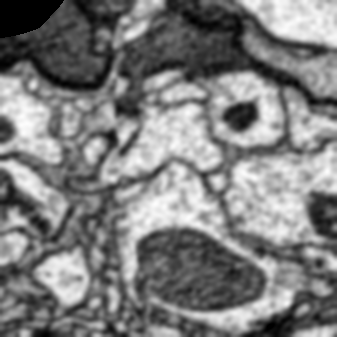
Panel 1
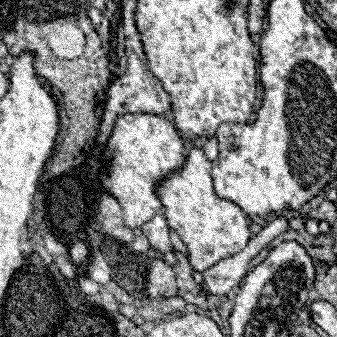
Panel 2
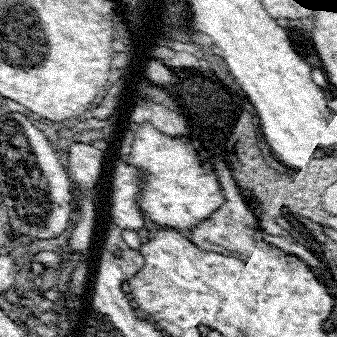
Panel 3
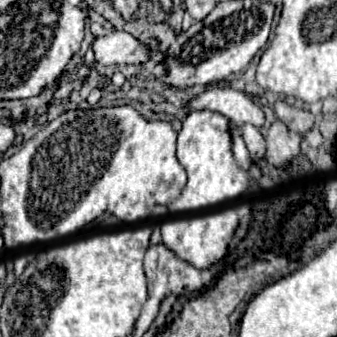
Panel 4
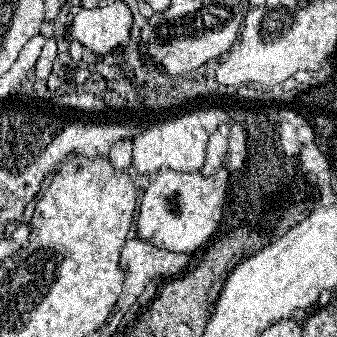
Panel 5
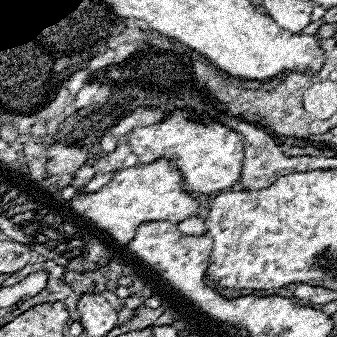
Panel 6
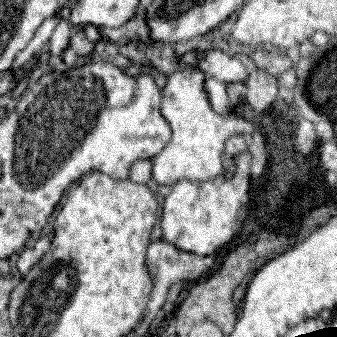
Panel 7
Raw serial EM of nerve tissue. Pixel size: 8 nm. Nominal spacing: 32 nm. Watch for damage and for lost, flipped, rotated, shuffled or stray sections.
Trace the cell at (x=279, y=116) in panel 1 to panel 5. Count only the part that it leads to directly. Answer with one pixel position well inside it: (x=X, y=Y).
(x=180, y=213)

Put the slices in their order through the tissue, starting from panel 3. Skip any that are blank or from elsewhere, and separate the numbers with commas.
3, 2, 6, 4, 7, 5, 1

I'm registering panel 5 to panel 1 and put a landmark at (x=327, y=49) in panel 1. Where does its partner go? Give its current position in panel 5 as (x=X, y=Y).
(x=206, y=318)

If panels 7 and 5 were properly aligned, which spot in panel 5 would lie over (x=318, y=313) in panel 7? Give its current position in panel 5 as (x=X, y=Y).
(x=293, y=314)

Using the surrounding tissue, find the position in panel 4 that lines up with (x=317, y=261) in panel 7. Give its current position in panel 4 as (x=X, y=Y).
(x=314, y=293)

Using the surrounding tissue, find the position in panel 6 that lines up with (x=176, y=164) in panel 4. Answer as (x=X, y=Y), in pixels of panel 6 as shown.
(x=136, y=238)

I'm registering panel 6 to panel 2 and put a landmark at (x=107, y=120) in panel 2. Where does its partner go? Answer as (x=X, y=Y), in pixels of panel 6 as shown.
(x=238, y=126)

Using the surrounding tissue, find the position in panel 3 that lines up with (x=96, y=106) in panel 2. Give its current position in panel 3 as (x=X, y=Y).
(x=251, y=193)

